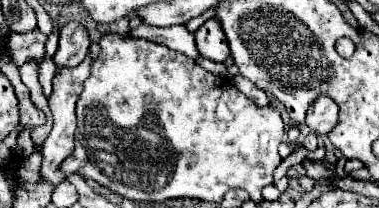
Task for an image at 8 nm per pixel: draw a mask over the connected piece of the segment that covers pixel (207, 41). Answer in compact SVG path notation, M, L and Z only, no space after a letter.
M207 20L197 32L195 32L195 44L203 58L209 58L213 62L223 62L231 52L225 40L225 34L215 20Z

